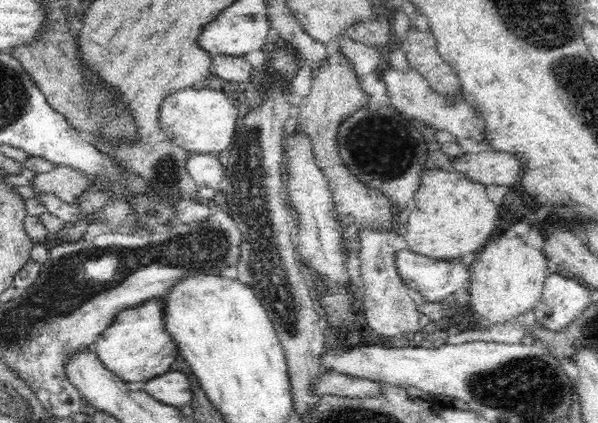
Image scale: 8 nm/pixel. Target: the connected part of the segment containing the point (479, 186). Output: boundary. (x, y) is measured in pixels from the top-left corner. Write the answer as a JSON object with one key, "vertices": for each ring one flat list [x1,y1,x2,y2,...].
{"vertices":[[432,167,420,175,419,187,408,209,408,249,418,253,451,258,468,251,479,251,496,234,503,214,492,201,488,187,454,168]]}

